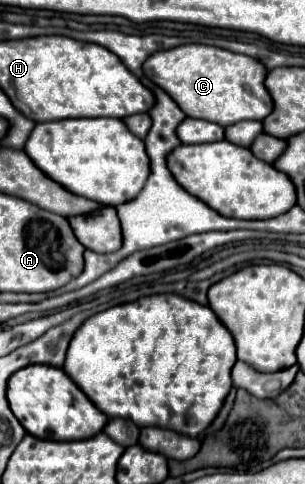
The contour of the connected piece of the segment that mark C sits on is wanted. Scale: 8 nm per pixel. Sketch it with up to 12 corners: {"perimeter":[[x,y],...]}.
{"perimeter":[[191,43],[145,77],[187,117],[221,127],[273,109],[267,69]]}

